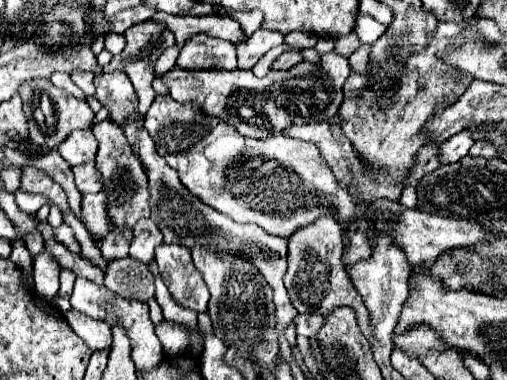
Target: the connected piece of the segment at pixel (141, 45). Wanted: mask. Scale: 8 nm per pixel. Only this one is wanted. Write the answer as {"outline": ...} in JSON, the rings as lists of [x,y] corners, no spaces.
{"outline":[[[144,21],[144,23],[138,23],[138,25],[132,25],[126,33],[126,47],[120,55],[114,55],[112,61],[104,67],[104,71],[124,71],[134,89],[136,89],[136,95],[138,95],[138,109],[140,109],[140,115],[144,115],[148,111],[148,107],[154,103],[156,99],[156,93],[152,89],[152,79],[154,79],[154,63],[158,59],[160,53],[164,53],[164,49],[168,49],[170,45],[174,45],[174,35],[164,27],[164,25],[158,25],[154,21]]]}

